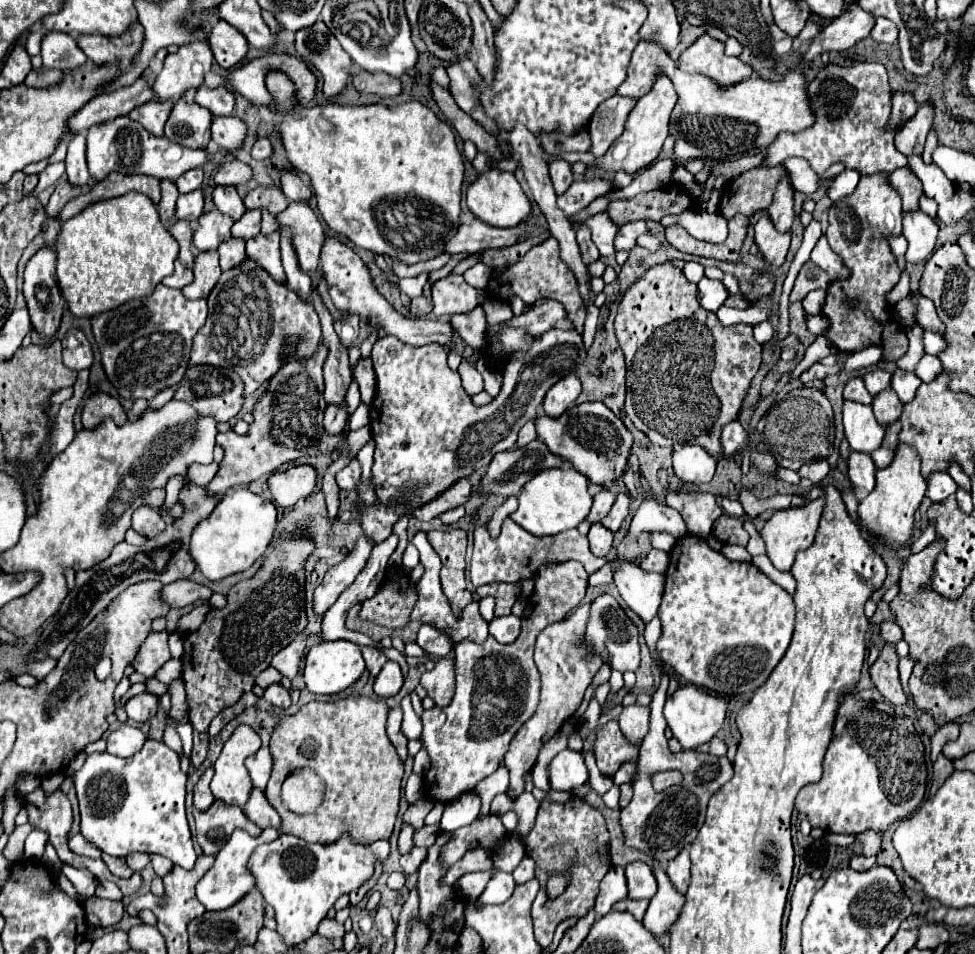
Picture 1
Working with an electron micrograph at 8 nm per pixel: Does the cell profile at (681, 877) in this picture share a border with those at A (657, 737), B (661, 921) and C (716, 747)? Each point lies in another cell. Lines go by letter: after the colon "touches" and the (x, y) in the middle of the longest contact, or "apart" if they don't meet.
A: touches (676, 855)
B: touches (671, 882)
C: apart

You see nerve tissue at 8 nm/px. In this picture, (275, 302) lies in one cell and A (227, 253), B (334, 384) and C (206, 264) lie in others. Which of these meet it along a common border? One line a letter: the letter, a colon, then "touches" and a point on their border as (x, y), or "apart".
A: touches (235, 266)
B: touches (318, 318)
C: touches (215, 284)

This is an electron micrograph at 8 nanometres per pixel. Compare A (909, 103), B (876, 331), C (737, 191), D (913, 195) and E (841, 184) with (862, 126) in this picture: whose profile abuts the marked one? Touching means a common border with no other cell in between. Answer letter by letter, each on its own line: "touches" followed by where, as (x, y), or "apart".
A: touches (890, 115)
B: touches (876, 172)
C: touches (770, 166)
D: touches (899, 168)
E: touches (854, 169)

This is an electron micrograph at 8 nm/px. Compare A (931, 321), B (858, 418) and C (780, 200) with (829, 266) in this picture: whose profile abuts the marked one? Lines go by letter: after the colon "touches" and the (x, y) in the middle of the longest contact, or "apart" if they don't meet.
A: apart
B: apart
C: apart

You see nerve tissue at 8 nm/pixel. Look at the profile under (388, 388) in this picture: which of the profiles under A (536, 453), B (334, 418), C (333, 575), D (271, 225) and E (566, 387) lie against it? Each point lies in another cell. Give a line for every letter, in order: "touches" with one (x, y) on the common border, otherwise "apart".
A: touches (500, 452)
B: apart
C: touches (370, 538)
D: apart
E: touches (554, 385)

